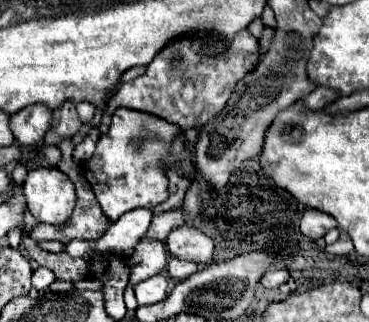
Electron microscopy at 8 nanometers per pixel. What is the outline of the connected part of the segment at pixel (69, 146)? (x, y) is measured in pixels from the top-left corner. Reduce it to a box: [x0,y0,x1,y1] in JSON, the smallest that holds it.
[28,140,110,243]

